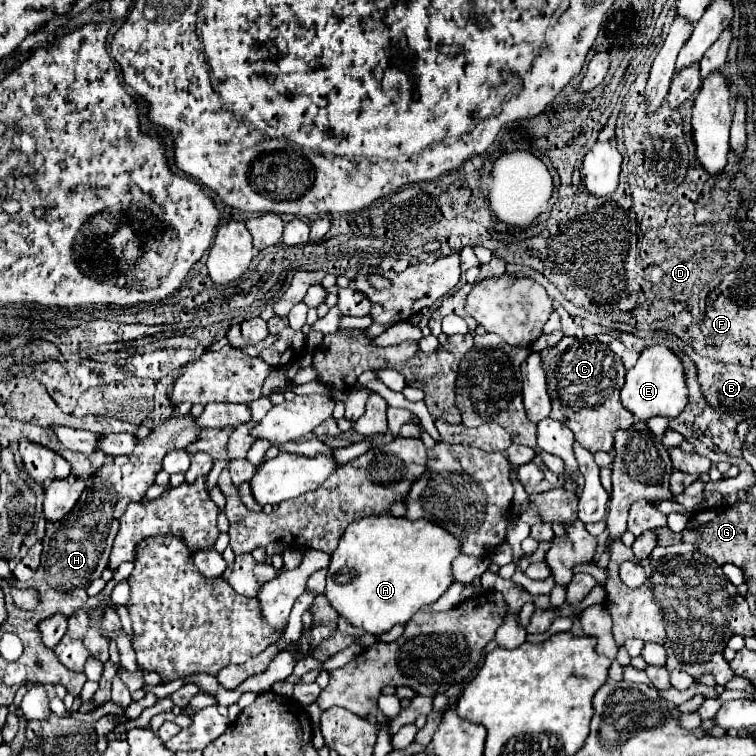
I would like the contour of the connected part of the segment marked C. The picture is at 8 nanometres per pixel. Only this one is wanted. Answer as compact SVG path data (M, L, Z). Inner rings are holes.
M563 337L555 347L541 353L545 353L545 369L549 369L549 397L553 403L551 419L565 423L575 433L575 439L589 451L611 451L613 433L633 425L633 415L619 399L625 377L621 359L601 341L577 337Z

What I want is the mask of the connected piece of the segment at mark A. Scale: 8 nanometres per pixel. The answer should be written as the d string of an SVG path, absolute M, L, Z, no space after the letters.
M393 515L363 517L359 521L353 521L345 529L339 547L331 555L325 595L331 601L333 609L339 615L343 615L351 625L371 635L381 635L397 623L405 625L419 609L435 603L451 587L451 583L455 581L451 563L459 553L461 553L459 539L431 521L425 519L409 521L405 517L393 517Z

